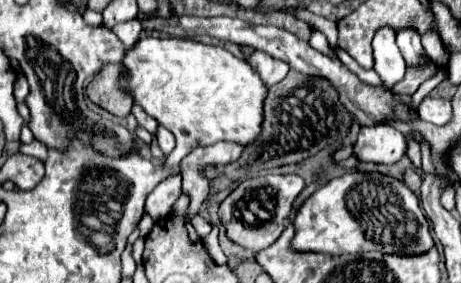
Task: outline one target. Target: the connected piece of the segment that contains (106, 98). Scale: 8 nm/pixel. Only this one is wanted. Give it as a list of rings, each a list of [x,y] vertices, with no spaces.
[[[108,64],[104,70],[100,70],[94,80],[88,84],[86,88],[86,94],[88,98],[108,110],[110,114],[118,116],[118,118],[124,118],[130,114],[132,110],[132,104],[134,100],[130,96],[126,96],[120,88],[118,88],[118,80],[120,80],[120,74],[122,74],[122,66],[120,64]]]

